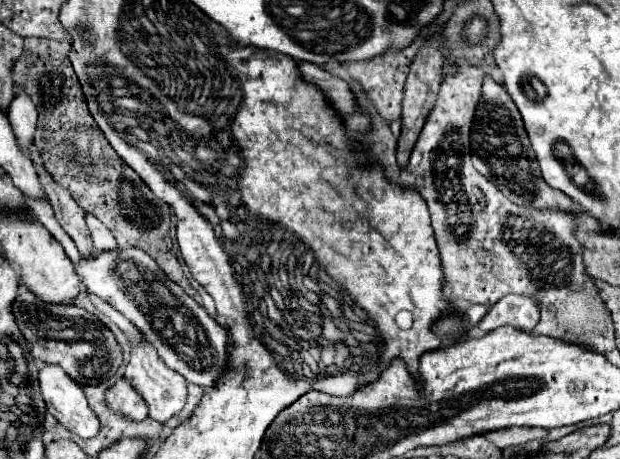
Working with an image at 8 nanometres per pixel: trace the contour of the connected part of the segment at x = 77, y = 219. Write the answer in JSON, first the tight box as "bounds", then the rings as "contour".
{"bounds":[30,147,96,257],"contour":[[[32,147],[32,151],[30,151],[30,159],[36,165],[42,189],[54,209],[56,219],[60,221],[64,231],[74,239],[82,257],[90,257],[90,253],[96,253],[96,249],[92,245],[92,237],[90,237],[88,225],[86,225],[84,209],[72,199],[72,195],[66,189],[62,189],[58,183],[52,181],[52,177],[48,175],[48,171],[42,165],[42,159],[40,159],[40,153],[36,151],[36,147]]]}

